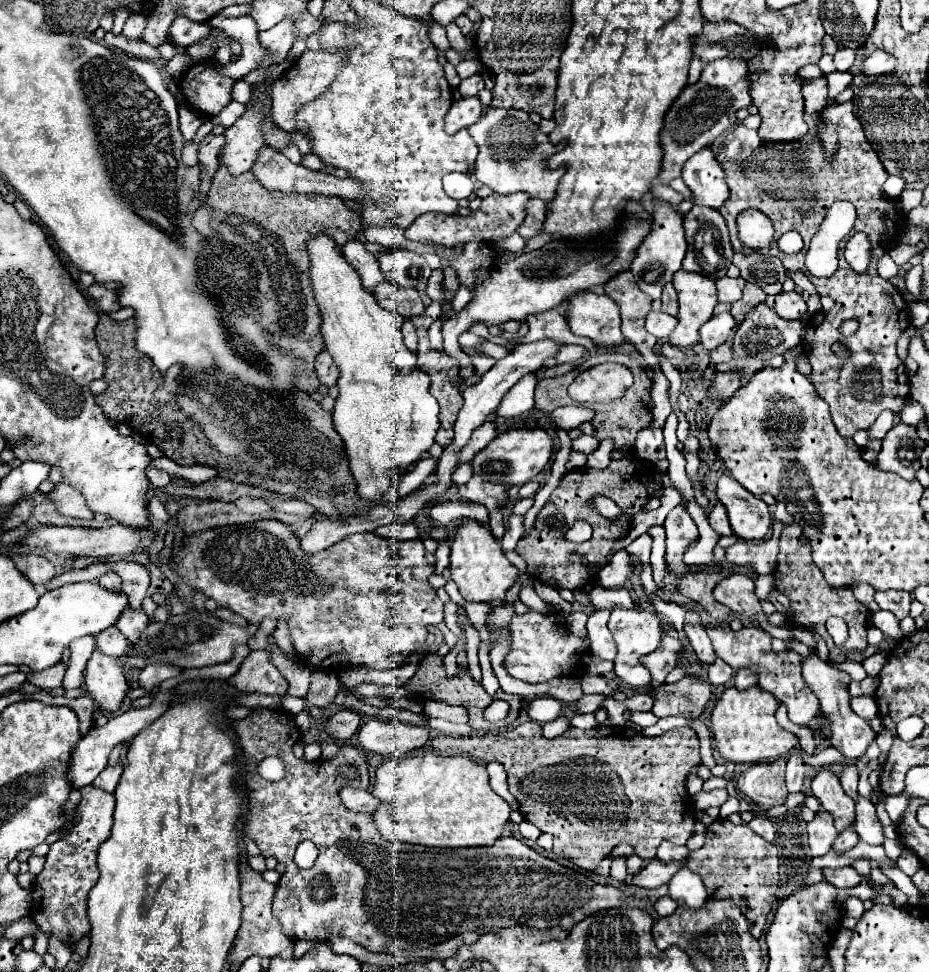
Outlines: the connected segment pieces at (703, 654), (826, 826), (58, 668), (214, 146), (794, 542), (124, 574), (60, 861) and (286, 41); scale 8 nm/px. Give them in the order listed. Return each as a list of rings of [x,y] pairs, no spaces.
[[[688,604],[686,606],[686,634],[688,634],[688,640],[692,644],[692,650],[696,654],[696,658],[702,662],[702,664],[712,664],[716,660],[716,654],[712,650],[712,642],[700,622],[700,614],[696,610],[696,604]]]
[[[818,812],[814,820],[808,822],[806,832],[808,832],[808,844],[812,856],[824,856],[832,848],[832,842],[838,836],[834,828],[834,820],[828,812]]]
[[[54,664],[42,672],[28,672],[26,678],[28,682],[32,682],[38,688],[62,688],[62,678],[64,678],[66,668],[62,668],[62,664]]]
[[[206,134],[204,140],[202,140],[202,146],[198,150],[198,160],[206,166],[206,172],[208,176],[212,178],[214,172],[218,170],[220,162],[218,162],[218,154],[225,144],[225,138],[223,135],[214,136],[214,134]]]
[[[796,526],[796,536],[780,536],[780,552],[778,552],[778,566],[774,570],[774,580],[776,580],[776,590],[780,590],[784,596],[790,598],[790,614],[788,614],[788,622],[796,628],[814,628],[828,644],[832,644],[832,636],[826,632],[826,620],[830,616],[840,616],[846,620],[848,624],[848,640],[844,642],[844,648],[846,650],[852,650],[852,648],[866,648],[868,646],[868,640],[866,640],[866,630],[868,630],[868,624],[870,624],[870,616],[872,612],[862,606],[850,588],[832,588],[820,568],[816,568],[816,564],[812,562],[812,556],[810,556],[810,570],[804,570],[802,568],[802,562],[800,562],[800,556],[798,556],[798,546],[800,546],[800,540],[798,536],[802,536],[802,528]]]
[[[106,562],[106,566],[110,566],[120,578],[122,578],[122,590],[128,594],[130,600],[130,608],[140,608],[142,606],[142,598],[146,596],[146,590],[150,586],[150,578],[148,578],[148,568],[136,562]]]
[[[96,786],[80,788],[82,800],[78,804],[78,820],[58,842],[50,846],[46,856],[46,866],[38,874],[32,888],[32,920],[44,934],[52,934],[70,948],[74,948],[84,934],[90,932],[90,922],[86,916],[86,898],[90,888],[98,882],[100,870],[96,866],[98,846],[110,836],[112,814],[114,814],[114,794],[104,792]]]
[[[282,20],[278,26],[260,32],[258,40],[260,40],[262,48],[266,48],[272,54],[272,58],[274,58],[272,66],[278,66],[280,62],[286,60],[286,54],[296,40],[294,38],[294,26],[290,20]]]

